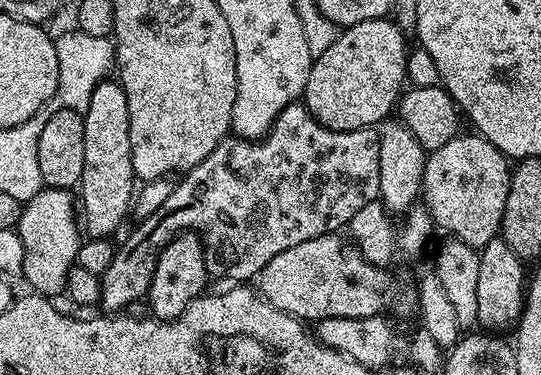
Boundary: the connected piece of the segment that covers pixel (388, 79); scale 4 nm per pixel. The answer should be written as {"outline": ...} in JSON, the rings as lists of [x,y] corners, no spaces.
{"outline":[[[388,17],[363,20],[354,26],[344,27],[331,46],[313,59],[313,67],[307,76],[303,95],[309,115],[332,130],[368,130],[384,122],[394,113],[406,85],[405,65],[409,58],[405,55],[404,37],[406,35],[401,27]]]}

